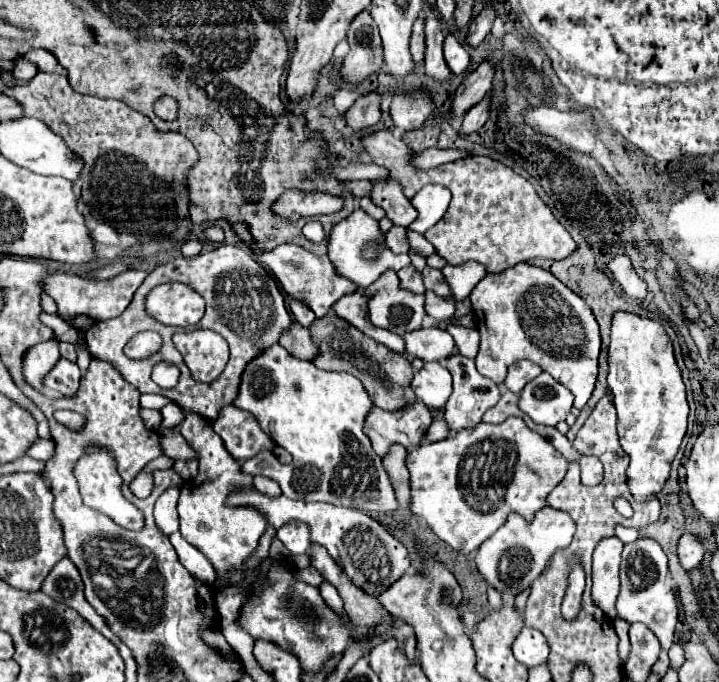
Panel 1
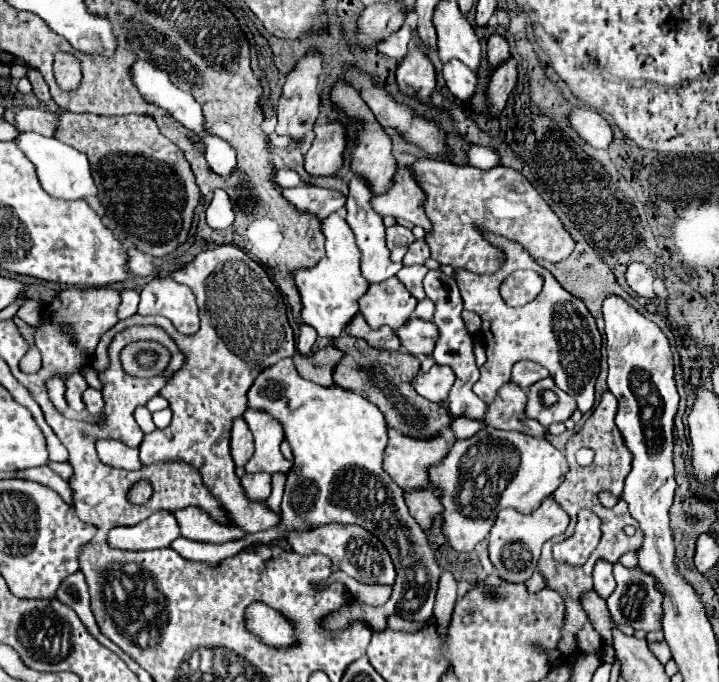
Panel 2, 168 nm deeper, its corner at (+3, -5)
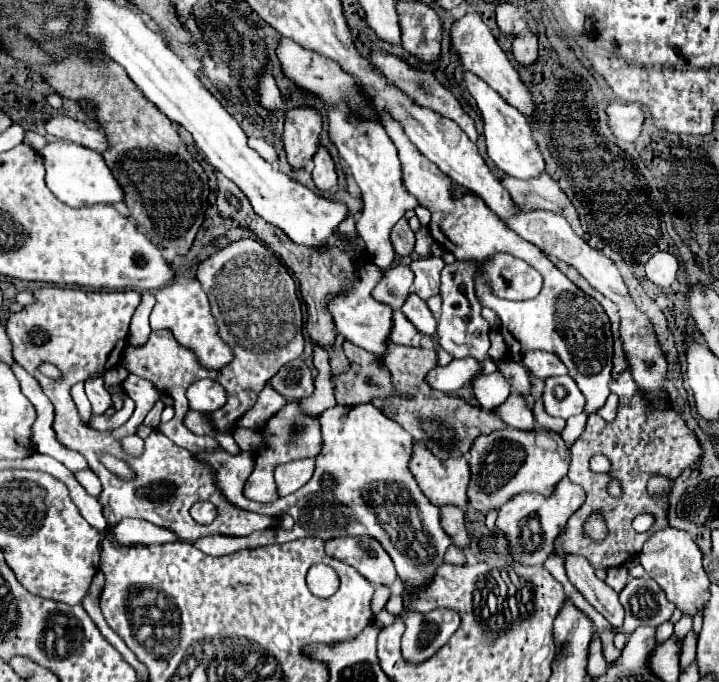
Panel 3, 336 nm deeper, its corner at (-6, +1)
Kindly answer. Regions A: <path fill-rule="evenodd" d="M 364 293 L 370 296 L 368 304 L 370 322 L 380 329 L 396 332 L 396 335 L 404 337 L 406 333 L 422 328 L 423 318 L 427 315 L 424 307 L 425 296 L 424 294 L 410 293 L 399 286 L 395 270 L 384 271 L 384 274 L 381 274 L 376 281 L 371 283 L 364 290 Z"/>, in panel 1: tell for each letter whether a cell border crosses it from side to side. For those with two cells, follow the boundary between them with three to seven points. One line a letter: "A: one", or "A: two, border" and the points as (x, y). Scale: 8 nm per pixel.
A: one

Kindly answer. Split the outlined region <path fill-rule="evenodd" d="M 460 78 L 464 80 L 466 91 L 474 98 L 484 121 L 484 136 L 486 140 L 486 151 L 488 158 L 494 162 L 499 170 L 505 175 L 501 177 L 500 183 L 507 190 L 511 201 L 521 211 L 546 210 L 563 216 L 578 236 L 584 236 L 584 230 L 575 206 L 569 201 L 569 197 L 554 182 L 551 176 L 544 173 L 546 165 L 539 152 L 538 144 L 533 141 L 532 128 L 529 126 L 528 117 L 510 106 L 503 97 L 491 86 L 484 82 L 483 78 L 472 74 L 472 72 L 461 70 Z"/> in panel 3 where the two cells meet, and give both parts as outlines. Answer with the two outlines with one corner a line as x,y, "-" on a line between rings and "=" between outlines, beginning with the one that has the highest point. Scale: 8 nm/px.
461,70
460,78
464,80
466,91
474,98
484,121
484,136
488,158
494,162
499,170
514,178
529,179
544,173
546,165
539,152
538,144
533,141
532,128
529,126
528,117
510,106
503,97
483,78
472,72
=
547,173
529,179
514,178
505,174
501,177
500,183
519,210
546,210
560,214
569,222
575,234
584,236
577,209

